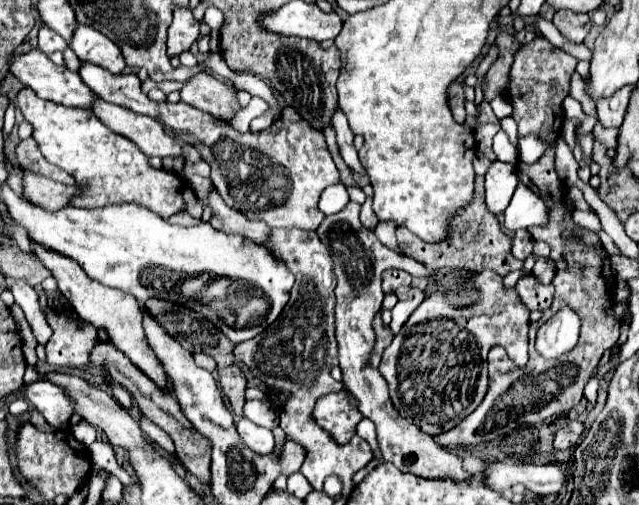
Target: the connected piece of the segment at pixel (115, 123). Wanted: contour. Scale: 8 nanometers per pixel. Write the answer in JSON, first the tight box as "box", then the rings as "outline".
{"box":[90,97,182,157],"outline":[[[96,97],[96,103],[92,103],[90,109],[106,127],[126,135],[148,157],[182,157],[182,147],[164,133],[156,119],[148,115],[136,115],[134,111],[116,107],[100,97]]]}

